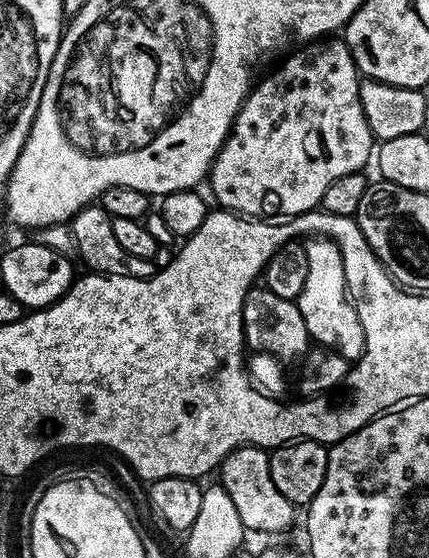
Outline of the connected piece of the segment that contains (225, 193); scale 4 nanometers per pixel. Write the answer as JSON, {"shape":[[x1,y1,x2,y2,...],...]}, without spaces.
{"shape":[[325,38,320,42,304,45,290,51,282,60,285,61,266,80,259,81,260,79,258,79,250,87,248,96,241,104,239,114,233,120,233,128,230,130,228,138,225,139,223,146,213,159,213,166,209,169,207,177,207,185,209,184,210,190,213,191,214,198,221,203,218,205,222,209,250,218,288,218,314,211,320,205,323,194,327,194,327,186,331,186,331,182,335,182,335,178,343,178,343,174,362,171,366,167,364,164,368,160,370,163,375,152,375,137,367,126,367,118,363,114,363,106,359,102,361,80,351,50,345,45,344,39]]}

